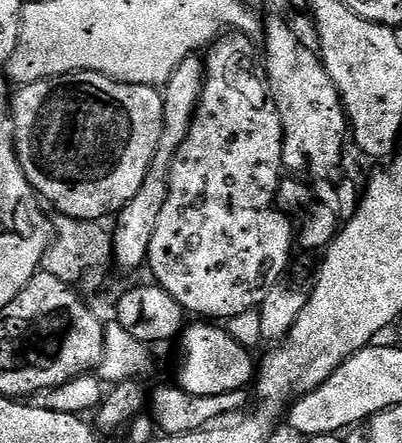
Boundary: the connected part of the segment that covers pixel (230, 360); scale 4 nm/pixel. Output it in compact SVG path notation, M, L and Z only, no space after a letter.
M187 324L180 333L182 362L178 365L177 384L192 395L224 395L246 389L256 377L256 361L250 358L251 350L238 343L221 324L194 324L198 325Z

